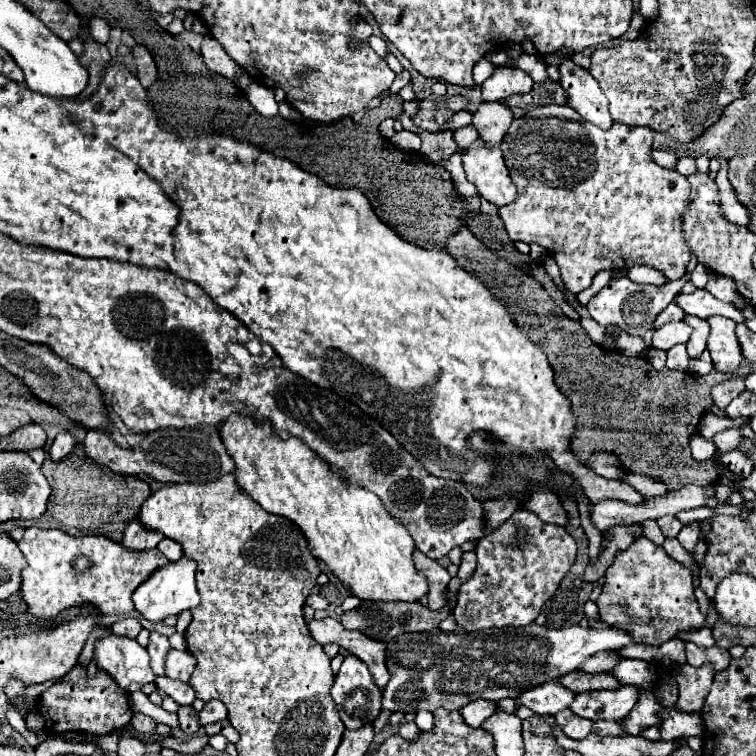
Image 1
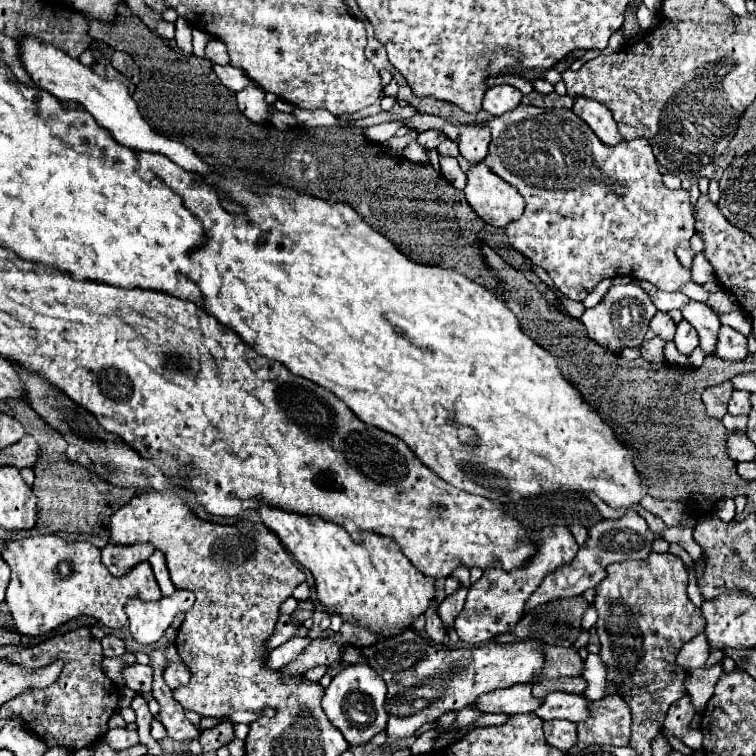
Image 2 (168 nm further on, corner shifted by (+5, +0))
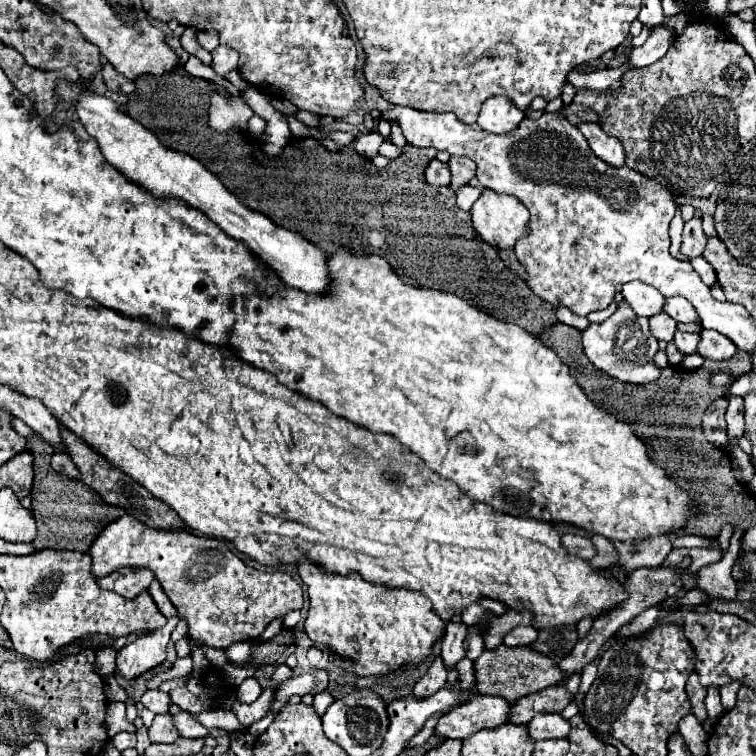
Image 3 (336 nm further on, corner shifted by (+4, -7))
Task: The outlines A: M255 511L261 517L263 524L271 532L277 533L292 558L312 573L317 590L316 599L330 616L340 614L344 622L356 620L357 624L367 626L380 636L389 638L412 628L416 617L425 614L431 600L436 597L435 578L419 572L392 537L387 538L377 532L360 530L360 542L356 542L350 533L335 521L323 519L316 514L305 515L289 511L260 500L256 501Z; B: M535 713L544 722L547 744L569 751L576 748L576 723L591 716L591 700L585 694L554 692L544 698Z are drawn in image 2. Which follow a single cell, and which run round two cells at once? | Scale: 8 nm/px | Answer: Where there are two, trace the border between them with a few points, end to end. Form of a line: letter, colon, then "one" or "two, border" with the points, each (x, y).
A: one
B: two, border (544, 722), (546, 720), (563, 718), (572, 720), (575, 723)

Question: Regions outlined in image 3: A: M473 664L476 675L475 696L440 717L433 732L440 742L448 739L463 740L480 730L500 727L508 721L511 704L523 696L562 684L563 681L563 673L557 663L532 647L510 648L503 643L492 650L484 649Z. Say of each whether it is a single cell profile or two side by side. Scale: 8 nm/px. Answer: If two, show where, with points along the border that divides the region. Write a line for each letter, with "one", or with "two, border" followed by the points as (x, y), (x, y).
A: two, border (475, 692), (482, 695), (495, 694), (502, 696), (510, 704)

